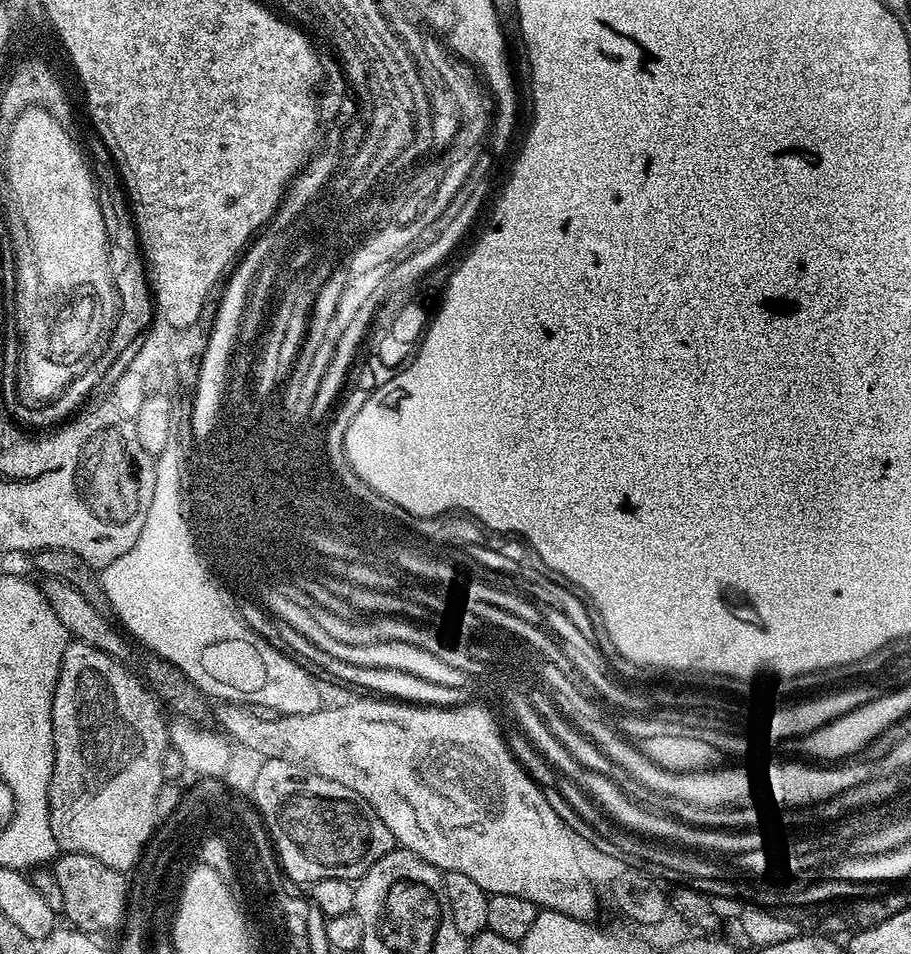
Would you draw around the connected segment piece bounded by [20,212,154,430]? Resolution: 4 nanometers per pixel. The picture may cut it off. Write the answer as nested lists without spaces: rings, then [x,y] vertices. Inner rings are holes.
[[[120,212],[120,220],[117,220],[117,233],[114,238],[113,255],[108,260],[108,273],[112,275],[113,286],[118,287],[124,296],[124,312],[120,317],[119,331],[113,337],[112,348],[109,349],[108,356],[99,363],[92,364],[91,372],[88,375],[79,375],[67,384],[60,392],[59,396],[41,402],[35,406],[23,407],[20,411],[20,420],[24,424],[29,424],[36,430],[52,430],[65,423],[69,418],[77,415],[85,407],[88,395],[103,382],[108,376],[108,371],[115,366],[119,356],[131,349],[153,327],[154,321],[154,301],[152,299],[152,286],[144,263],[144,254],[140,250],[140,239],[136,237],[136,224],[128,221],[124,212]]]

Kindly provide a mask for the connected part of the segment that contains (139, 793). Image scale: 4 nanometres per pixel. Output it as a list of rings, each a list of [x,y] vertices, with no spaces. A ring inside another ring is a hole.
[[[69,642],[62,654],[58,682],[52,699],[52,729],[54,730],[54,774],[50,778],[50,826],[56,835],[57,849],[78,854],[90,854],[90,858],[98,858],[98,862],[106,862],[106,866],[117,868],[119,872],[127,873],[135,869],[144,852],[145,844],[151,839],[157,829],[156,799],[158,790],[166,783],[163,776],[163,758],[170,749],[168,739],[169,721],[164,720],[160,713],[162,704],[150,691],[147,683],[139,675],[137,677],[128,669],[127,663],[116,660],[110,654],[98,650],[89,644]]]

